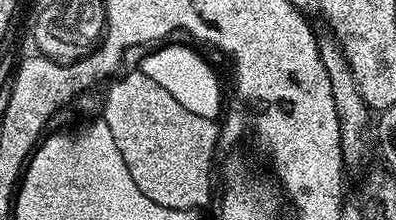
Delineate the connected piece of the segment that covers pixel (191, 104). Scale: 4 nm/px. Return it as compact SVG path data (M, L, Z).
M163 44L155 50L152 54L147 54L144 56L140 62L137 62L137 68L145 76L149 76L149 79L153 80L158 87L162 90L169 92L173 96L174 100L177 100L182 107L187 108L190 112L193 112L196 117L204 117L205 120L210 121L211 125L220 126L221 118L219 113L223 110L223 86L219 83L219 74L215 71L215 66L206 58L203 54L198 54L194 50L196 47L191 46L167 46L171 44Z

